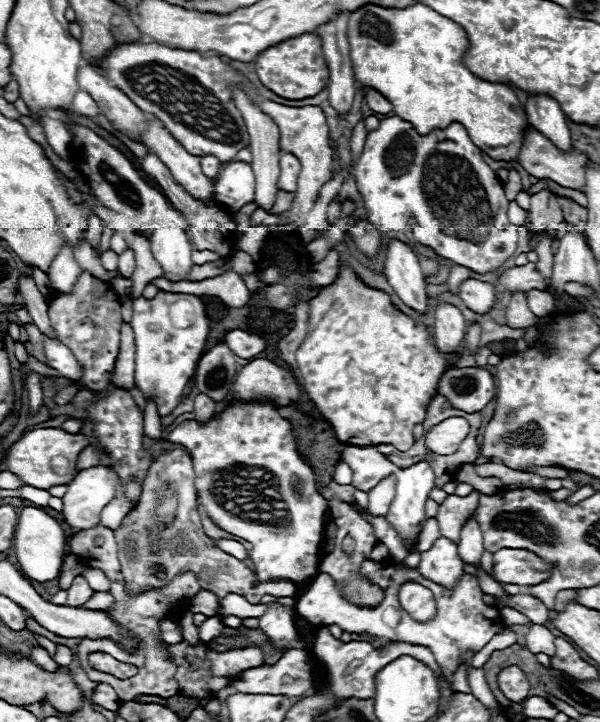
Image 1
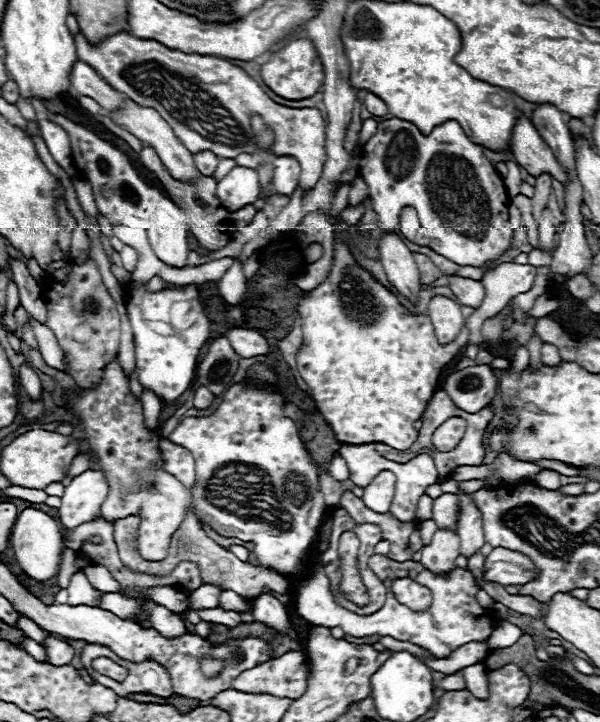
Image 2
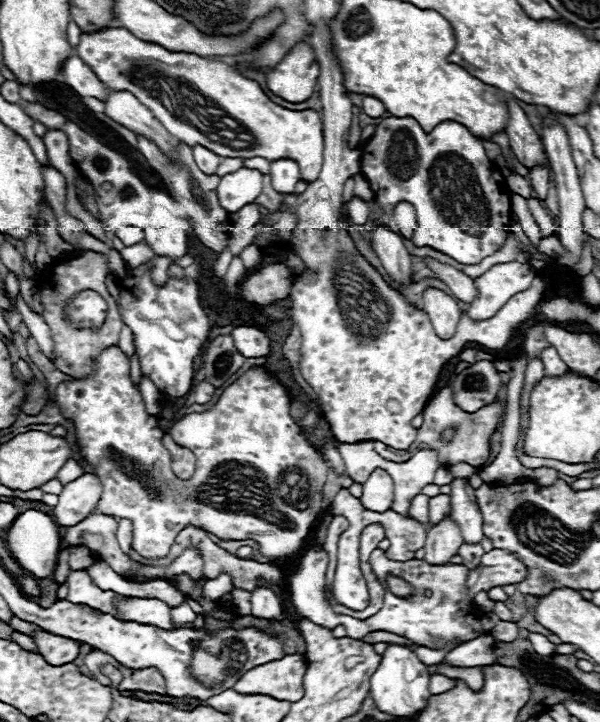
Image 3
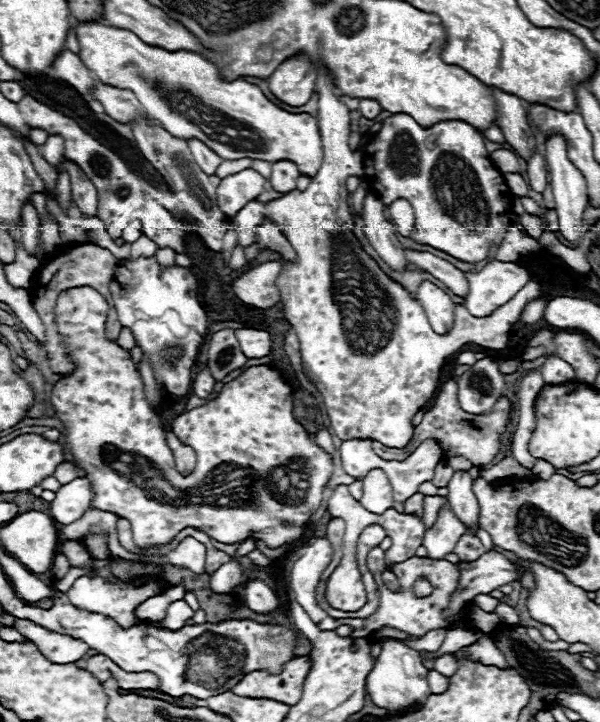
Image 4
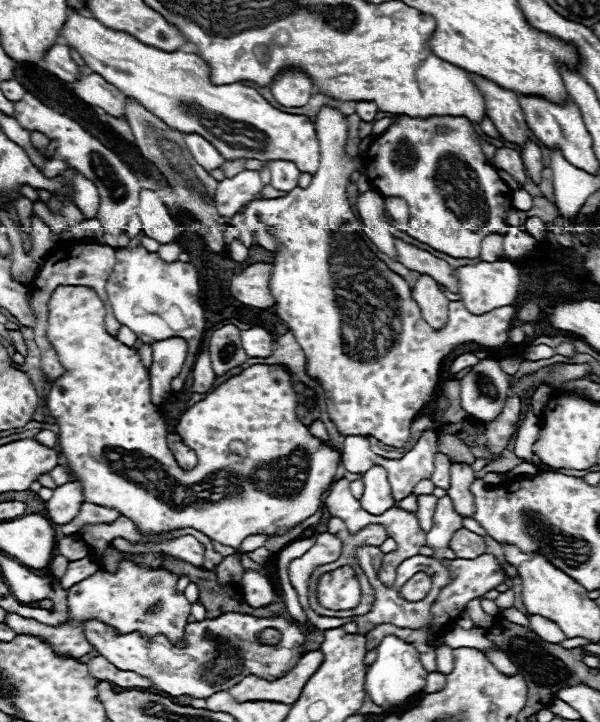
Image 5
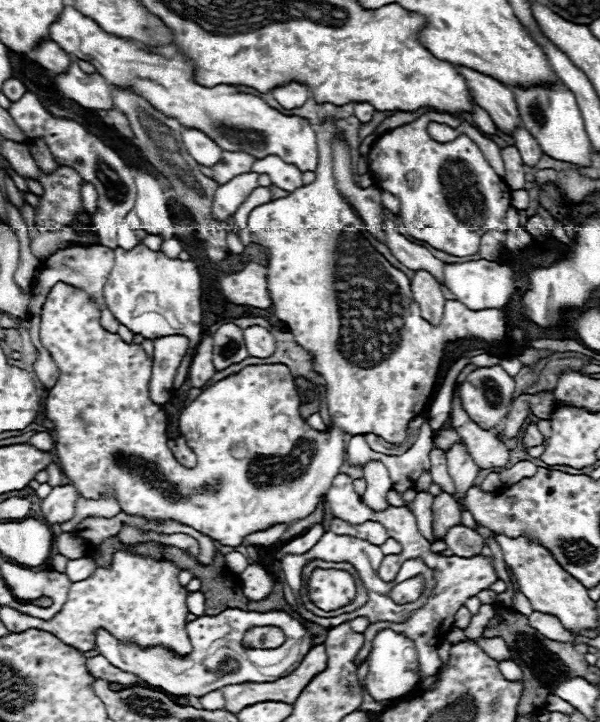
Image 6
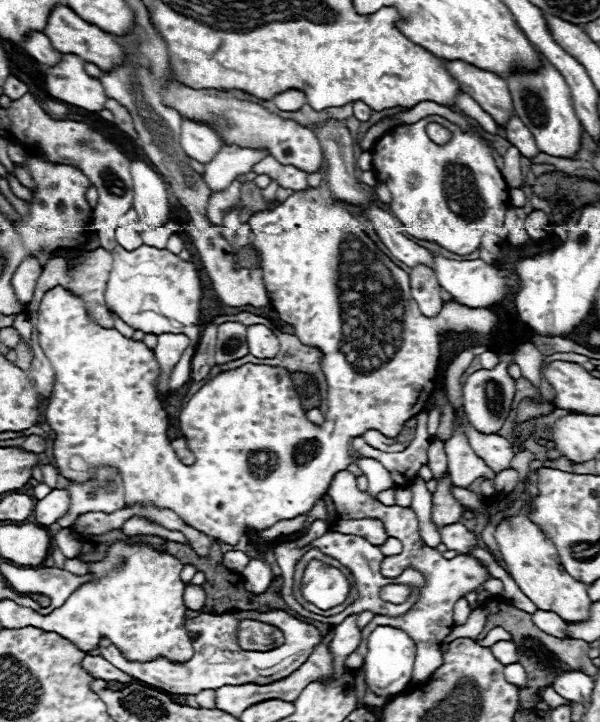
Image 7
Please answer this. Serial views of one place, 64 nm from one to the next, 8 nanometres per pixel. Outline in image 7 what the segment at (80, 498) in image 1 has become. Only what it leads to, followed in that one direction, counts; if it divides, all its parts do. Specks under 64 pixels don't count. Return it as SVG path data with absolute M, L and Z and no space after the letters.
M52 490L46 498L38 500L34 506L34 520L40 526L50 526L68 512L70 496L66 490Z

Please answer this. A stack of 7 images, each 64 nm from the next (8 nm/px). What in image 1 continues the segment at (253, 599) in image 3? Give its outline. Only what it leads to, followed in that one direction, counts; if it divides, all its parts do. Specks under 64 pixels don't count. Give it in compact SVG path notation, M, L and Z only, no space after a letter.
M268 602L268 610L258 618L260 620L260 630L280 648L288 650L292 642L298 640L298 632L294 628L294 618L290 614L290 608L278 604L278 602Z

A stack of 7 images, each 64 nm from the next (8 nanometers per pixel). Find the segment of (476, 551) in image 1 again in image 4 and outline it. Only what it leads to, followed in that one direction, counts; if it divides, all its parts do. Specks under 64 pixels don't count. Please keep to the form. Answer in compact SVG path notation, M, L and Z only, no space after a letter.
M458 470L452 474L452 480L448 484L448 504L452 512L470 528L478 526L478 504L476 496L472 492L472 478L468 470Z

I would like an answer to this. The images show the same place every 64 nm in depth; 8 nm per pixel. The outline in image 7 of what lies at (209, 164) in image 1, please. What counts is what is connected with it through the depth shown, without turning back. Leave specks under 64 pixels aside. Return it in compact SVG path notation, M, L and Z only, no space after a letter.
M182 118L182 128L180 128L180 146L184 148L184 152L198 160L198 162L208 162L214 158L214 154L220 150L222 146L222 138L220 134L214 132L214 128L196 122L196 120L188 120Z

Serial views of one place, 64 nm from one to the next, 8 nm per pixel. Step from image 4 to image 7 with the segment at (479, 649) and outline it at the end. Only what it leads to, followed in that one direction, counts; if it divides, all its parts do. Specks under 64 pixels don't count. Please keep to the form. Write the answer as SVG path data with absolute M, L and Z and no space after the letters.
M510 664L510 666L506 666L504 668L504 676L512 684L516 684L518 688L524 688L526 686L526 672L524 672L524 666L522 664Z

